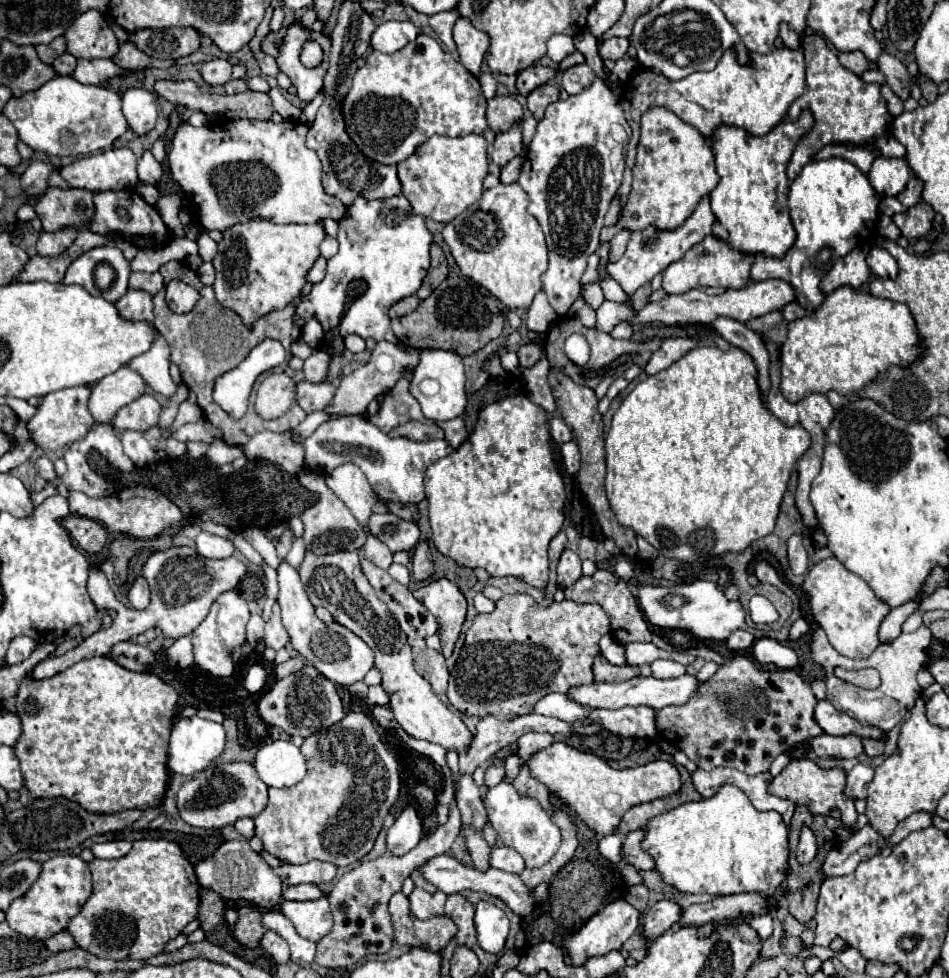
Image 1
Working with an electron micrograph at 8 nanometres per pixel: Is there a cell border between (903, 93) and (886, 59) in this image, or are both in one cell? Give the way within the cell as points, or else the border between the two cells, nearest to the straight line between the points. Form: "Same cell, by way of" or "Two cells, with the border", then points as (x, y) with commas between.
Same cell, by way of (894, 81)

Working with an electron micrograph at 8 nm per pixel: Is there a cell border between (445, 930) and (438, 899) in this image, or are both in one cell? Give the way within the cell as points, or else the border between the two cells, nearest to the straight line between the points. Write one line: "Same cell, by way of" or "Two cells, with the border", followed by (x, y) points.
Two cells, with the border (408, 897), (410, 911), (411, 914), (415, 916), (415, 918), (418, 918), (419, 920), (428, 920), (433, 916), (444, 915)

